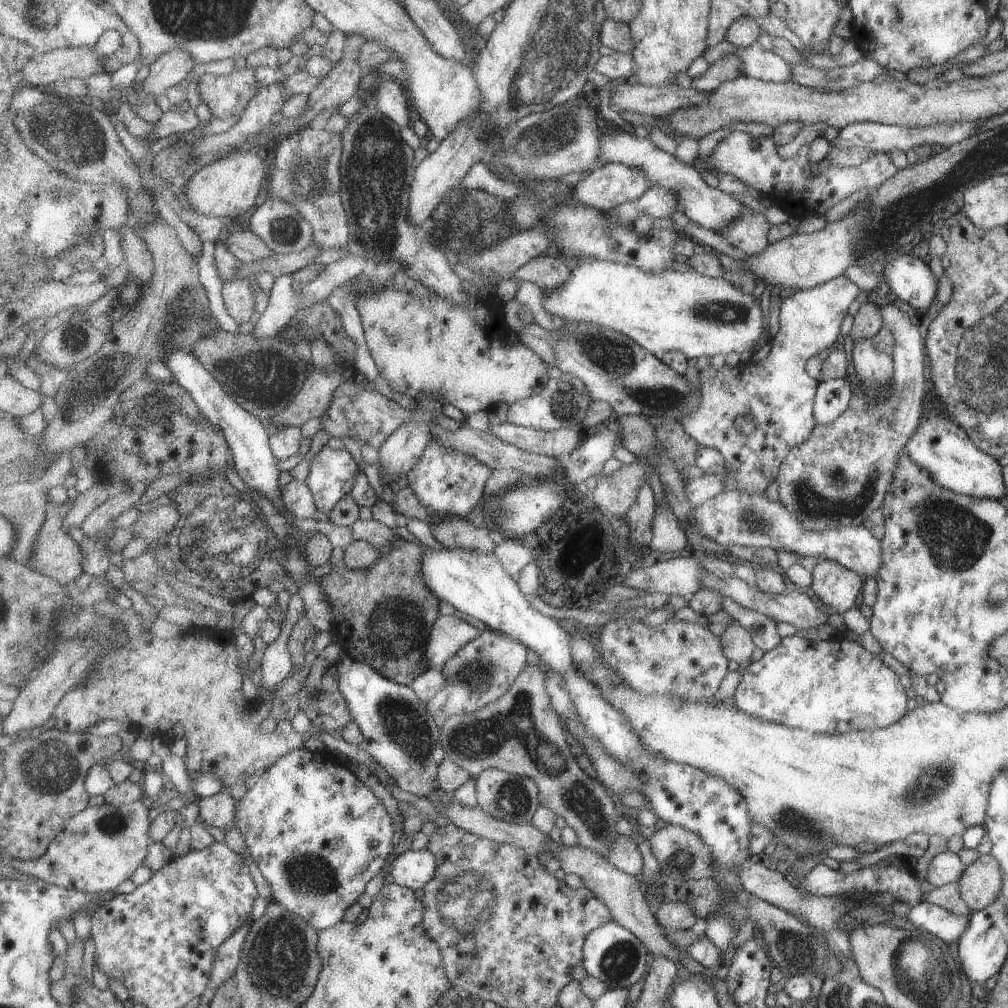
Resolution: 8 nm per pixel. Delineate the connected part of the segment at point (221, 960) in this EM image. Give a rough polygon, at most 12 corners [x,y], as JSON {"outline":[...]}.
{"outline":[[251,919],[219,948],[210,986],[217,990],[243,961]]}

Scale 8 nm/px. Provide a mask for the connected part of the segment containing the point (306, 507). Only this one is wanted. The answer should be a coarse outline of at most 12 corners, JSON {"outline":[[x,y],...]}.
{"outline":[[307,481],[288,483],[283,499],[298,518],[314,518],[319,510]]}

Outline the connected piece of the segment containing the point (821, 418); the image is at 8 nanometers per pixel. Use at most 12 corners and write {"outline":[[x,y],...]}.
{"outline":[[846,376],[821,382],[816,424],[835,421],[849,407]]}

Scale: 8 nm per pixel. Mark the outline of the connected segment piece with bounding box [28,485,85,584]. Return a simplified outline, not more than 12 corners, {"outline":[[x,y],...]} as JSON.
{"outline":[[75,502],[50,504],[28,566],[63,584],[84,573],[79,542],[63,531]]}

